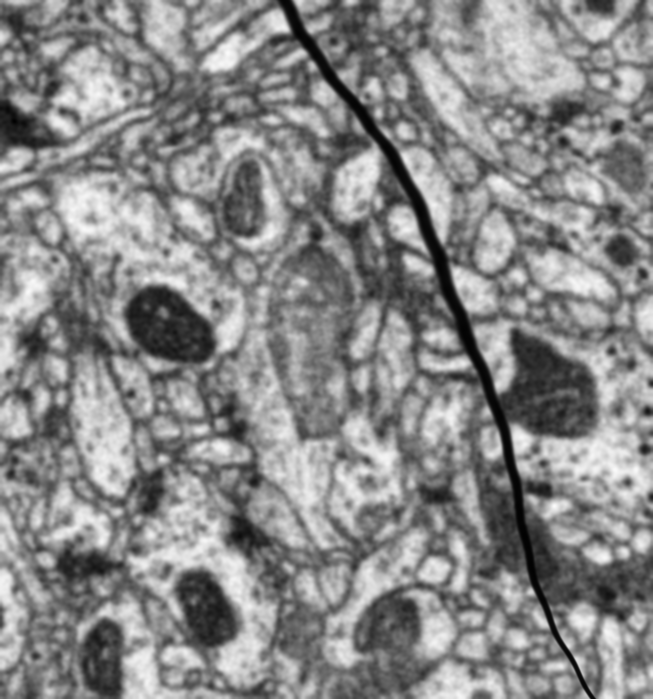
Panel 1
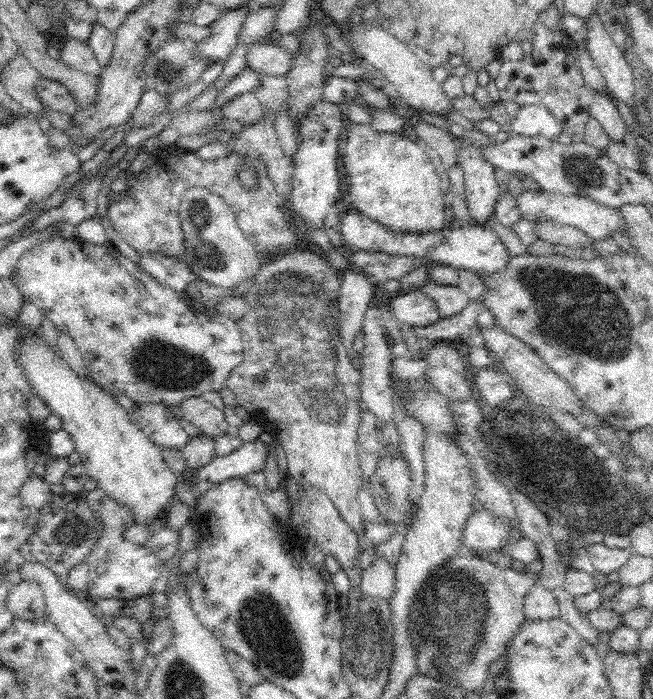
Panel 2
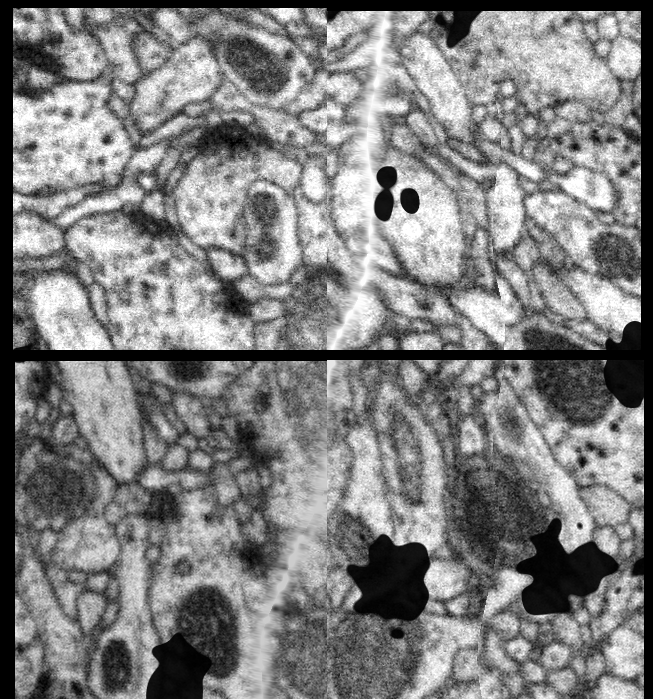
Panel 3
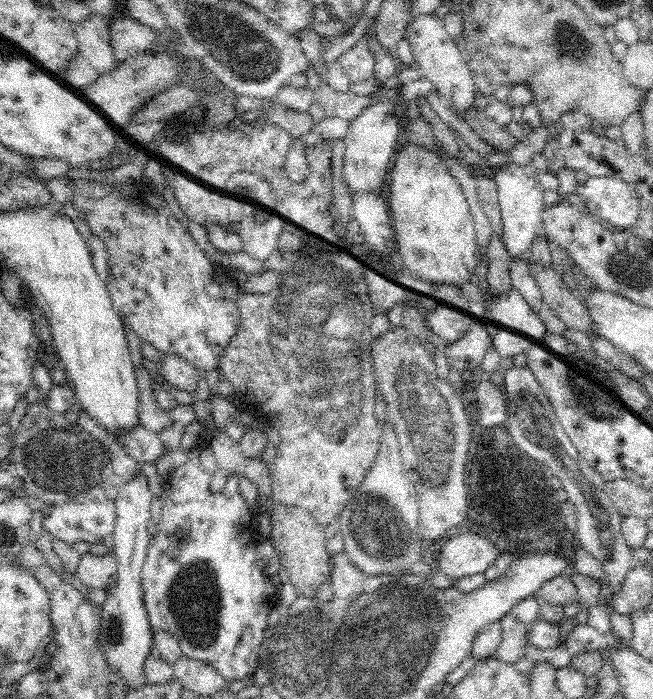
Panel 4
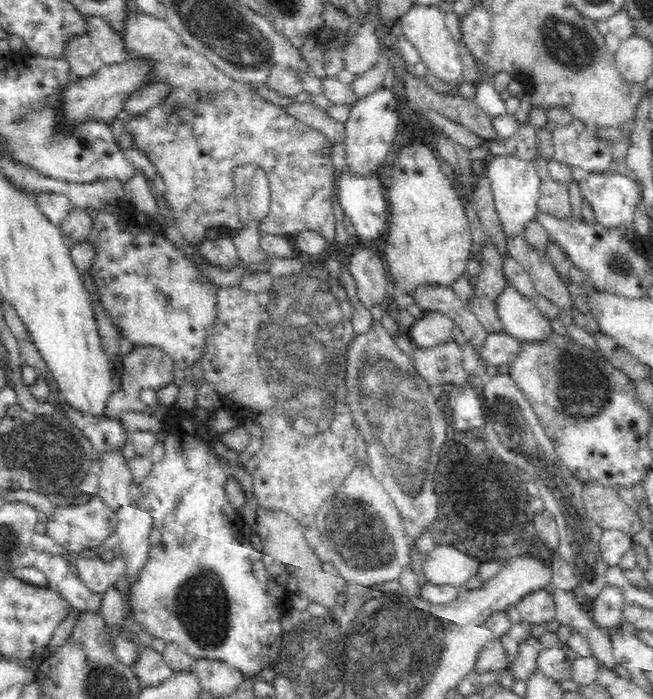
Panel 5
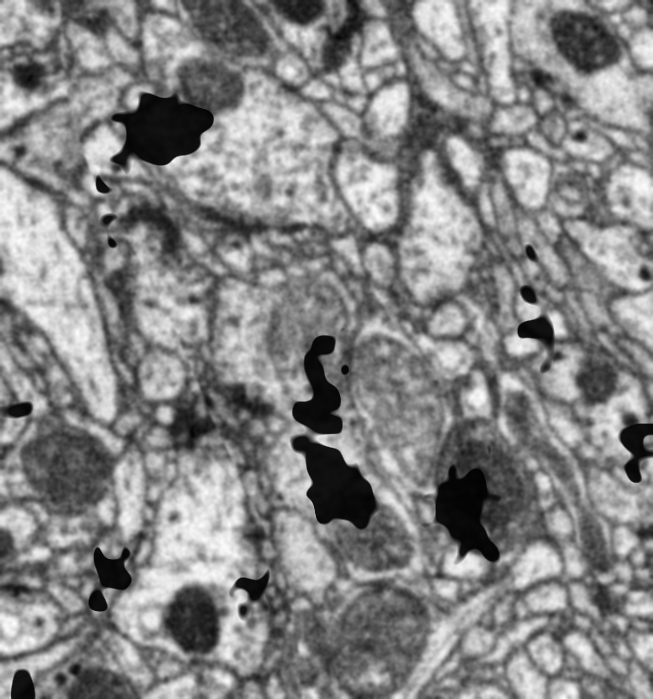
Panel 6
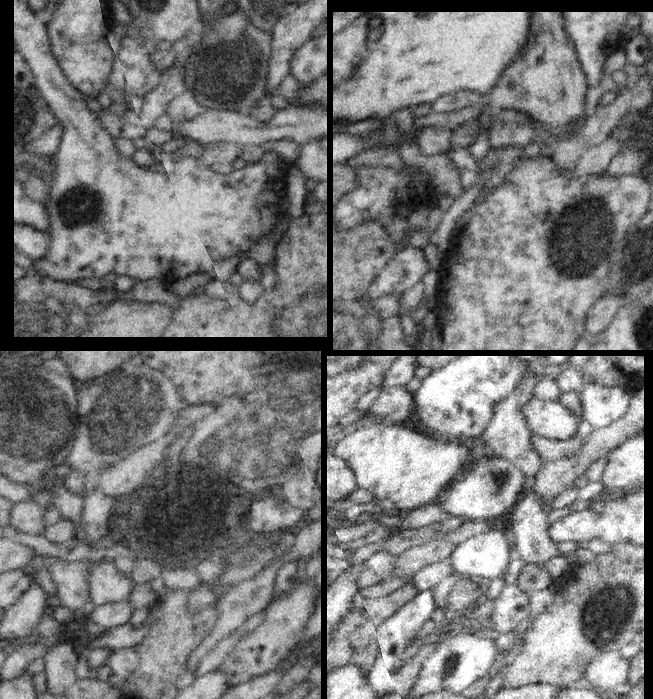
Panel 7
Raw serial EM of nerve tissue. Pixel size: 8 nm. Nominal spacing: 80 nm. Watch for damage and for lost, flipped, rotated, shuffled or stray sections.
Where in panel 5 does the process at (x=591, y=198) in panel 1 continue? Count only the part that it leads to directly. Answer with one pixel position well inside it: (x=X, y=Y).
(x=613, y=199)

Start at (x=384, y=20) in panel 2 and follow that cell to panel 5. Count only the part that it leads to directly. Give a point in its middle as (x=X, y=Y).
(x=560, y=58)

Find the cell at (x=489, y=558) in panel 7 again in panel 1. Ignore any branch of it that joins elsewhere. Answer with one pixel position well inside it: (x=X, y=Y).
(x=494, y=248)

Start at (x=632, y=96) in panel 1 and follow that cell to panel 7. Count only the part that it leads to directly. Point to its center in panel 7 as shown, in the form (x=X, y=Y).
(x=610, y=670)

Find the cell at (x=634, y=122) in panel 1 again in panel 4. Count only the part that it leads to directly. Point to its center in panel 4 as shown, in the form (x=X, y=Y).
(x=597, y=155)

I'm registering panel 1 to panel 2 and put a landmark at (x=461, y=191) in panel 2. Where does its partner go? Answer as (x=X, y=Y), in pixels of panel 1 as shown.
(x=478, y=230)

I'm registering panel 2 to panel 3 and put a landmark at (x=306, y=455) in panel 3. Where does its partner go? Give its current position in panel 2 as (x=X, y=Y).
(x=309, y=414)

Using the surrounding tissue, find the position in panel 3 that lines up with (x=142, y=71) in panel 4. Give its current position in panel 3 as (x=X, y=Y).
(x=168, y=86)

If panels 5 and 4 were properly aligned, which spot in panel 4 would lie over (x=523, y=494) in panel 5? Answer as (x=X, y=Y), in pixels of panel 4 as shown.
(x=548, y=486)

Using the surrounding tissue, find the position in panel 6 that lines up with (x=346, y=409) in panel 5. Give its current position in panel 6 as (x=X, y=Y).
(x=354, y=401)

